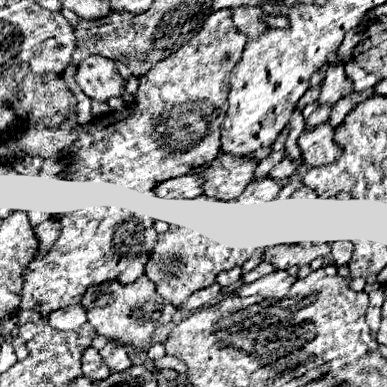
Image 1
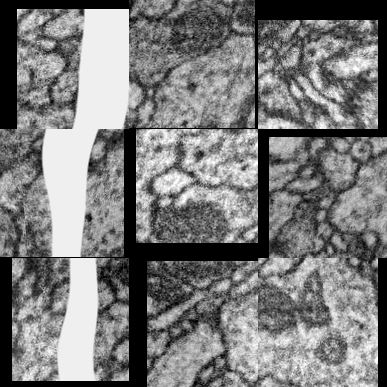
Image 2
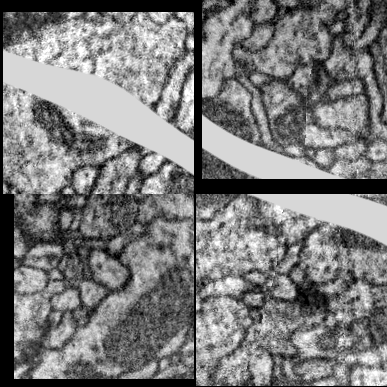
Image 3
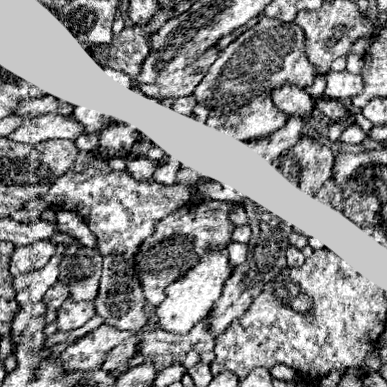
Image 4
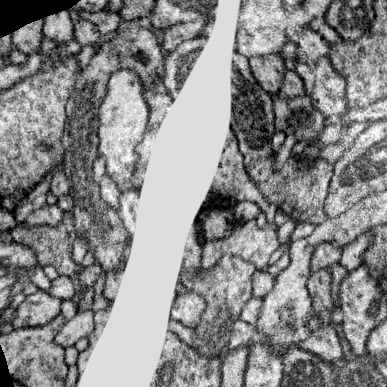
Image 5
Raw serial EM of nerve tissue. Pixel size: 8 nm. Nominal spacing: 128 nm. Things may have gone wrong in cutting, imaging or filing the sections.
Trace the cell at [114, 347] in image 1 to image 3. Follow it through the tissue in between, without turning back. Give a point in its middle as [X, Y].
[260, 35]

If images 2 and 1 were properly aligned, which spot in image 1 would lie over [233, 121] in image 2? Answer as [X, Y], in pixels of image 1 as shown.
[218, 111]

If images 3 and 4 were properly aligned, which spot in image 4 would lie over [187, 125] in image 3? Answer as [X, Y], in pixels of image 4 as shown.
[198, 282]

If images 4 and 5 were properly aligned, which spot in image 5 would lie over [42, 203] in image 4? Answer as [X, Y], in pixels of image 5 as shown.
[338, 152]

